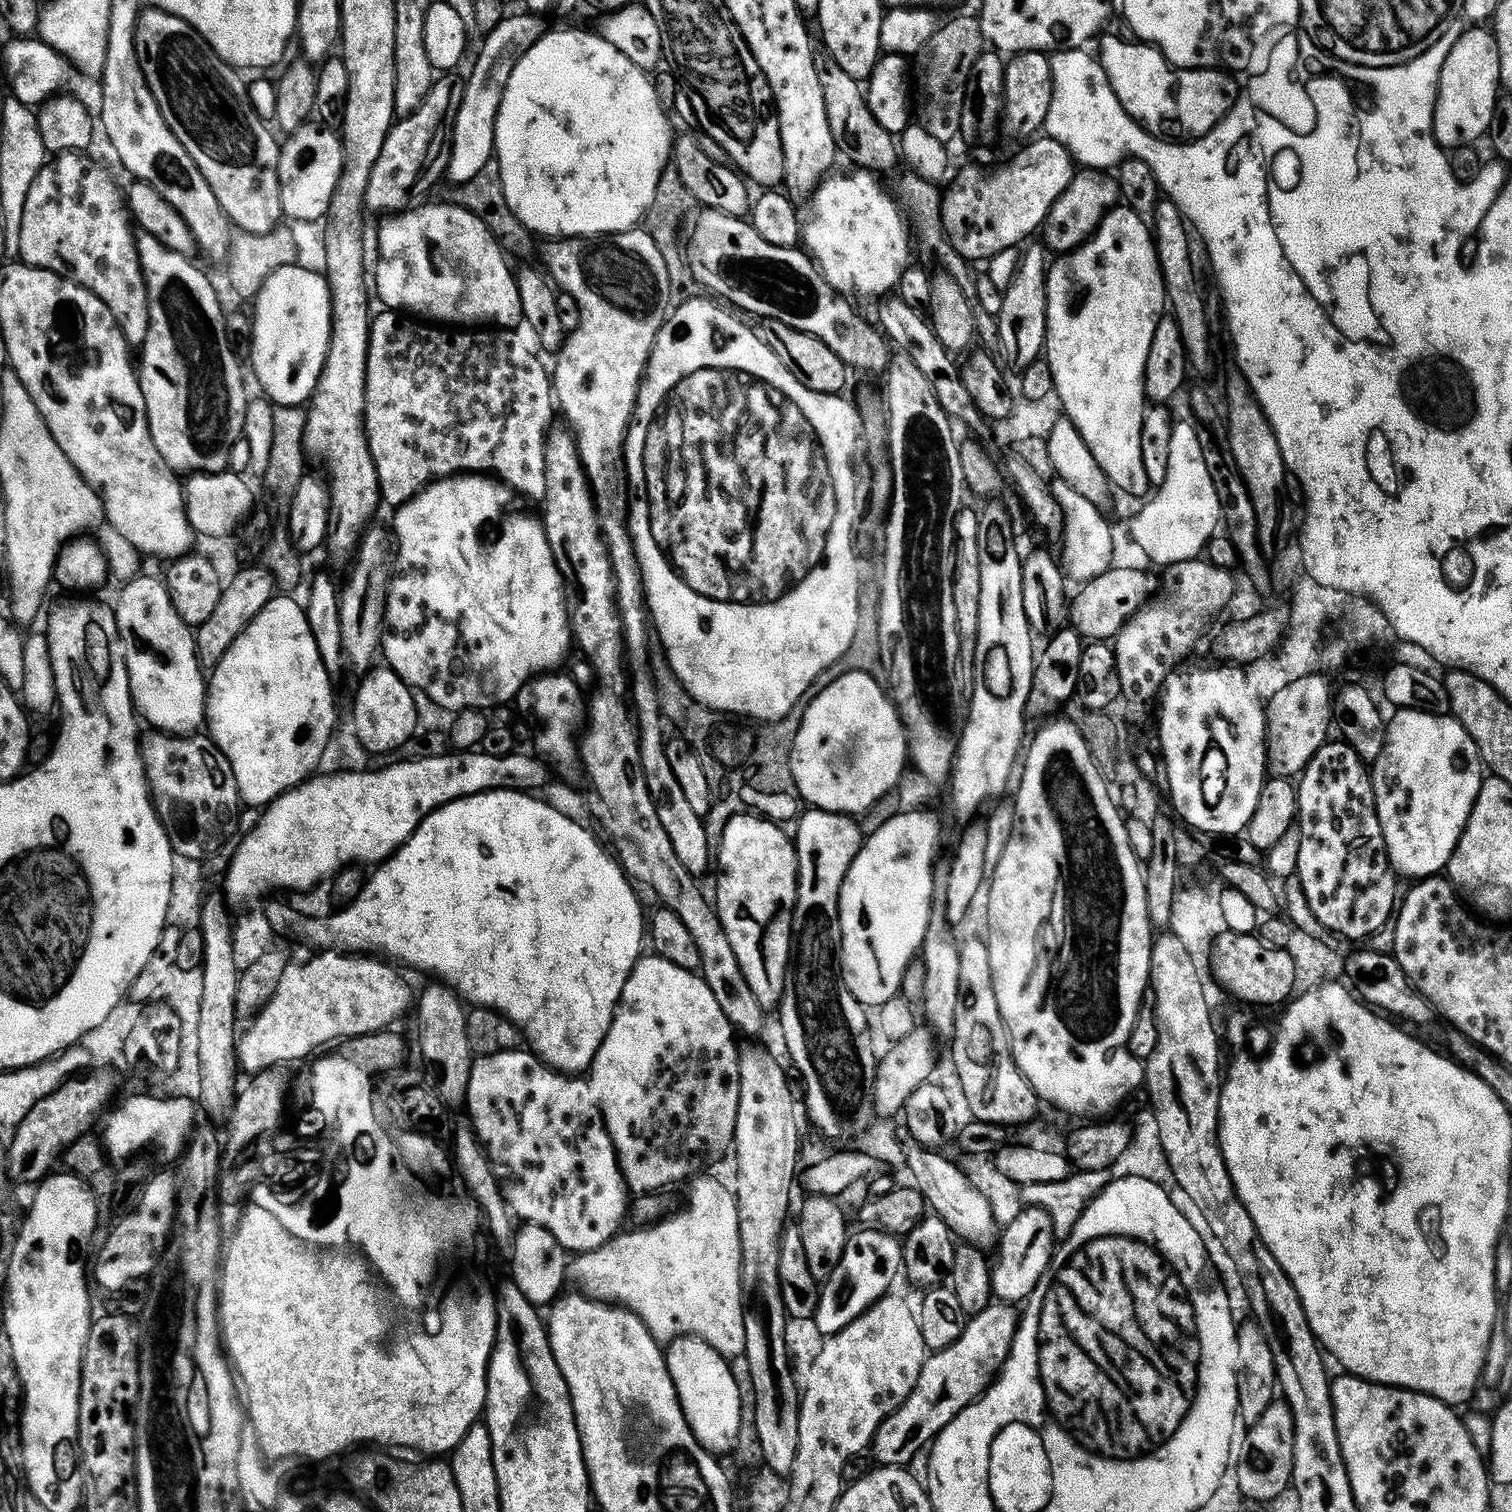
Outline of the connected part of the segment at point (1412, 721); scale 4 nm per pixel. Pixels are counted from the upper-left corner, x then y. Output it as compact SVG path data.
M1400 710L1386 728L1384 753L1374 772L1376 809L1388 847L1388 857L1401 877L1436 878L1447 869L1464 828L1472 816L1476 799L1486 779L1486 765L1474 738L1448 714Z

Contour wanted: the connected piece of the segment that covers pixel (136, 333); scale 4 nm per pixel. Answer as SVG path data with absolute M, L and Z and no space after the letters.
M84 154L57 155L51 162L45 163L38 173L26 198L19 259L32 268L57 272L102 298L102 302L110 306L114 318L120 323L129 345L143 346L150 330L147 284L140 265L137 237L132 232L133 225L126 211L126 200L122 188L120 192L119 186L112 181L111 174L86 157Z

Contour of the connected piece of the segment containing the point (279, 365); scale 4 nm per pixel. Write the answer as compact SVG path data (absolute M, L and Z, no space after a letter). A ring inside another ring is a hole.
M299 263L286 266L284 269L273 273L261 288L261 292L254 299L256 306L256 317L252 320L252 368L256 371L256 380L264 387L263 395L273 405L288 408L299 408L307 405L312 397L316 395L316 388L320 385L320 375L324 373L324 367L328 361L328 351L332 346L332 291L328 285L327 275L311 272L308 268L300 268Z

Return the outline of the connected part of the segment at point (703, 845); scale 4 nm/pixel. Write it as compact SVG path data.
M641 747L640 757L644 760L644 771L650 777L652 801L656 804L658 818L674 846L674 854L678 854L678 862L682 862L682 866L686 866L686 870L691 876L703 878L708 872L708 867L711 864L713 867L714 864L714 855L707 846L705 819L694 814L693 807L689 805L686 795L682 792L682 786L678 784L678 779L666 770L663 747Z

